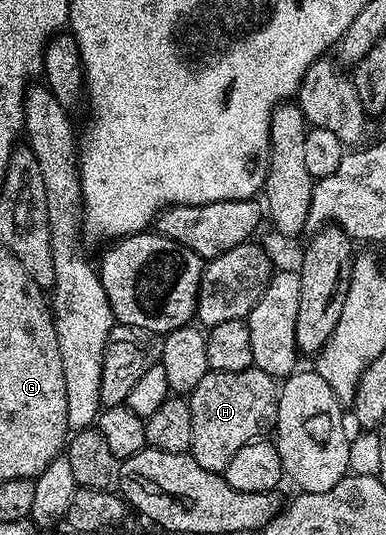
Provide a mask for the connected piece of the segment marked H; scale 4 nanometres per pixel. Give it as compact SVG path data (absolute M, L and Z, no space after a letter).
M254 368L239 372L217 372L208 370L200 382L190 390L191 415L193 416L193 440L190 455L201 464L201 468L222 472L229 460L237 452L237 448L245 448L245 444L262 439L266 430L270 431L275 424L279 407L280 387L276 379L265 372Z

